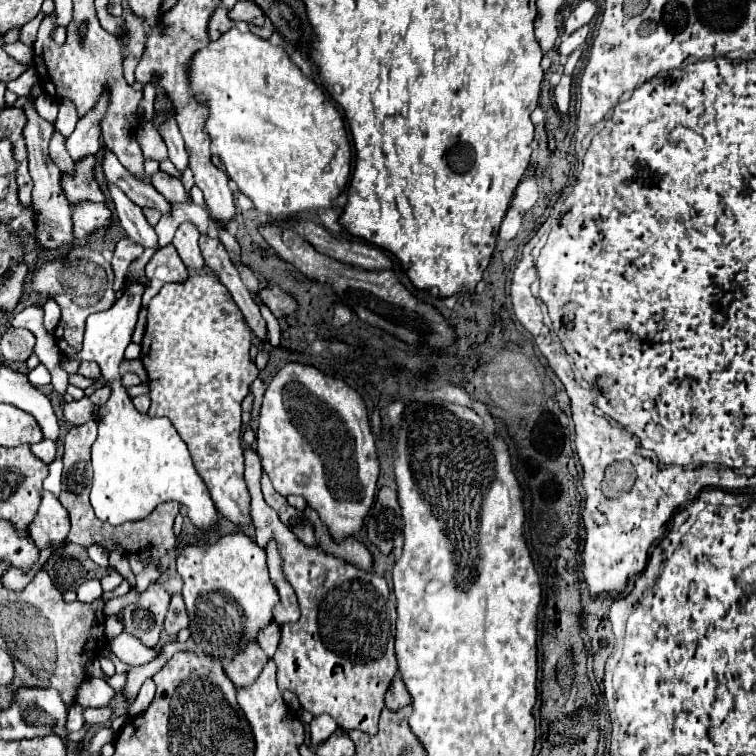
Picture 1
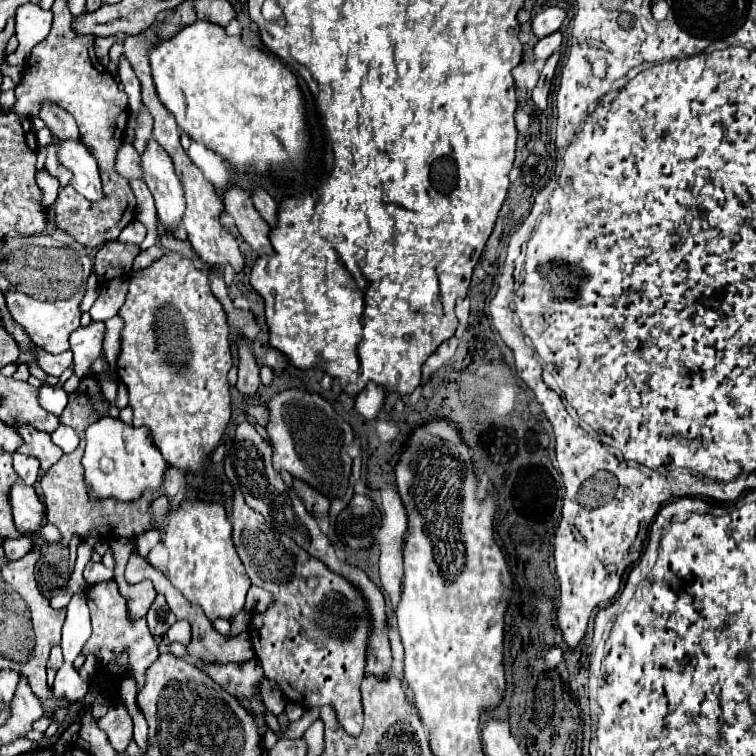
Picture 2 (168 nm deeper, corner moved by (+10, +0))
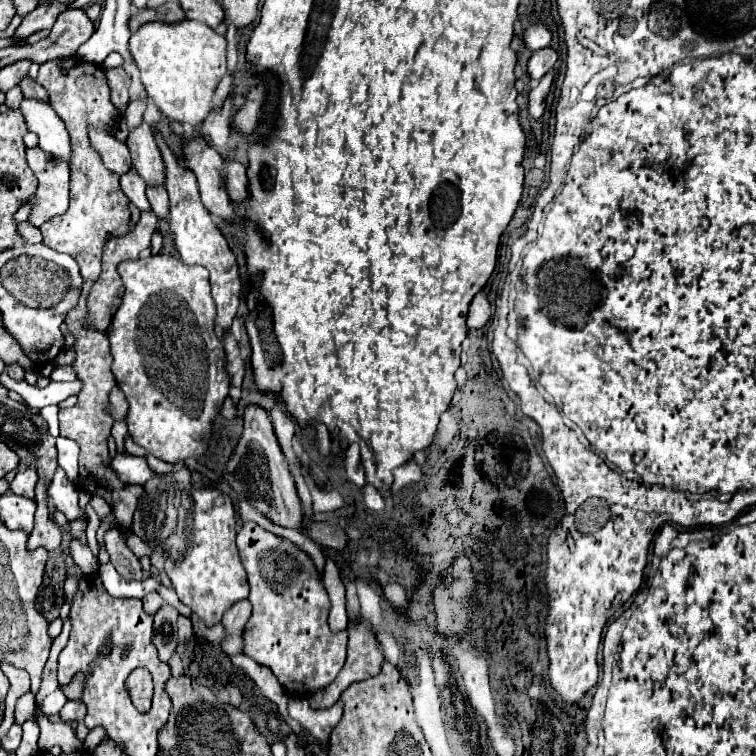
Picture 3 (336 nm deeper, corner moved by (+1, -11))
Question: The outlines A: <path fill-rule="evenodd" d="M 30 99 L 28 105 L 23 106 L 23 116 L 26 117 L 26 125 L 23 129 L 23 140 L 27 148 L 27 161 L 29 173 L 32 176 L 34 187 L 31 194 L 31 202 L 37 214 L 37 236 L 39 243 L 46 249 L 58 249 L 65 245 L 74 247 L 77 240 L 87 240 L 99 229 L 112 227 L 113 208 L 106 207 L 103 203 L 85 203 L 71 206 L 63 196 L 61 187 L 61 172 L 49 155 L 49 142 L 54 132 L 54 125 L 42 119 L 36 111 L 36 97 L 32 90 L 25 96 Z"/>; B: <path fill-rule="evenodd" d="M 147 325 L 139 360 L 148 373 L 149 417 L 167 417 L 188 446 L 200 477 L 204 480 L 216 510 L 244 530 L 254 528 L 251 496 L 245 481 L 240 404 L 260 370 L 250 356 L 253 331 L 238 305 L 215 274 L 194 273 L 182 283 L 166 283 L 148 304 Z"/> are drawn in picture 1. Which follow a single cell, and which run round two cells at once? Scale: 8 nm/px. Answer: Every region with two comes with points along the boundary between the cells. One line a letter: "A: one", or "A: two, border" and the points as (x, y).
A: two, border (71, 206), (70, 220), (73, 223), (72, 229), (76, 241)
B: one

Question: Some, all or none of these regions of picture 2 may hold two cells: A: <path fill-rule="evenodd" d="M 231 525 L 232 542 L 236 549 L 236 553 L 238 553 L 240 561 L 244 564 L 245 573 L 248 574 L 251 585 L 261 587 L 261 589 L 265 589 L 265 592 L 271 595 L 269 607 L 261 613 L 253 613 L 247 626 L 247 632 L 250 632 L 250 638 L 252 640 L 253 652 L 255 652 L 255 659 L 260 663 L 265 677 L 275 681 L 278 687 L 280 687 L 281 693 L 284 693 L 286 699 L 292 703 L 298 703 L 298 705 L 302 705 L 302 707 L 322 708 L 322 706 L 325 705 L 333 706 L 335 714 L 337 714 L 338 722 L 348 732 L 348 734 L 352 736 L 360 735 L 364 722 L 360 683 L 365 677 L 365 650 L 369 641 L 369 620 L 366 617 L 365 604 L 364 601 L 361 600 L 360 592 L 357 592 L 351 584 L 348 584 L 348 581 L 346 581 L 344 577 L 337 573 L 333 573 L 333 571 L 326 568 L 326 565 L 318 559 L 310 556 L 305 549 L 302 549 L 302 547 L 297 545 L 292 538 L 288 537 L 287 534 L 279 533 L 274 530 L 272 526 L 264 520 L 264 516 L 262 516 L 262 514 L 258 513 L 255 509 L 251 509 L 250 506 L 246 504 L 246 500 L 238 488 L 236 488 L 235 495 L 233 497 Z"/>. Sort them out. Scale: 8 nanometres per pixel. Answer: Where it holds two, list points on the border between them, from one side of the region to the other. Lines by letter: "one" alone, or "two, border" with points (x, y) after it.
A: one

